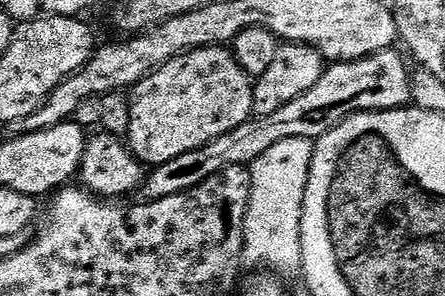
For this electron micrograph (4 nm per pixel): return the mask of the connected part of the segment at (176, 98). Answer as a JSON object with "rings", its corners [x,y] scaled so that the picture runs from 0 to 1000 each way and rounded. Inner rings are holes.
{"rings":[[[510,159],[411,176],[294,301],[283,483],[324,561],[382,547],[382,534],[445,507],[445,493],[463,493],[463,480],[481,480],[481,466],[566,402],[569,280],[569,260],[535,223]]]}

